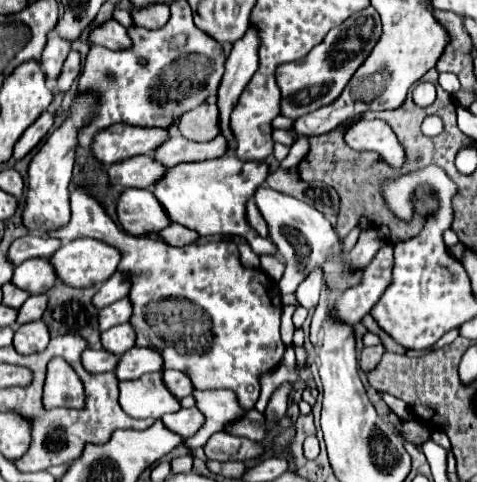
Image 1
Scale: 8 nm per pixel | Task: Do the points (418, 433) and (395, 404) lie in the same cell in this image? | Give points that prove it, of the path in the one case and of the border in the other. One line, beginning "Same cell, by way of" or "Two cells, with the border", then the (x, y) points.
Two cells, with the border (389, 411), (394, 412), (394, 414), (396, 414), (398, 418), (403, 422), (407, 420), (413, 420), (414, 416)

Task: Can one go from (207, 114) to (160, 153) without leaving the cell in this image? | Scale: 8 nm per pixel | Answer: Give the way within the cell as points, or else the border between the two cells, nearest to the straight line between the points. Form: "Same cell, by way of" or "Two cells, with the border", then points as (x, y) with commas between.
Two cells, with the border (176, 130), (180, 131), (180, 133), (185, 138), (188, 138), (189, 140), (195, 142), (211, 141), (213, 138), (216, 138), (221, 133)

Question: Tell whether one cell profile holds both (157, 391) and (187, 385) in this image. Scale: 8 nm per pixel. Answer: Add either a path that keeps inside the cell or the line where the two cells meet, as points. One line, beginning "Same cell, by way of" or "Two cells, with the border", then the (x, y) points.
Two cells, with the border (162, 372), (163, 380), (169, 392), (180, 399)

